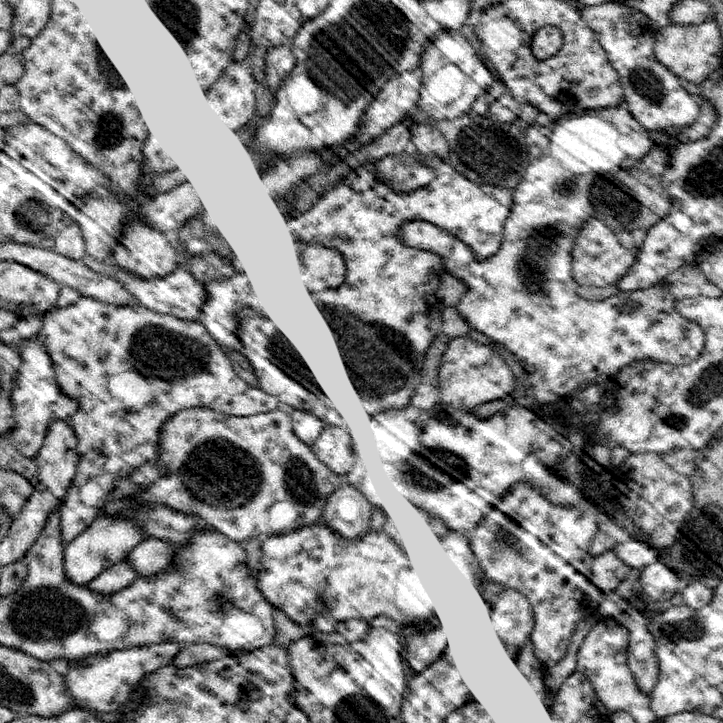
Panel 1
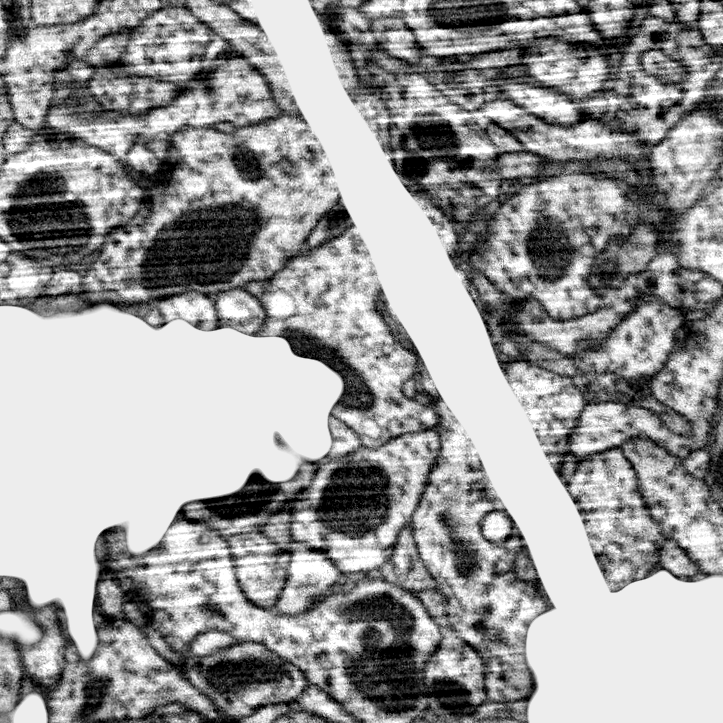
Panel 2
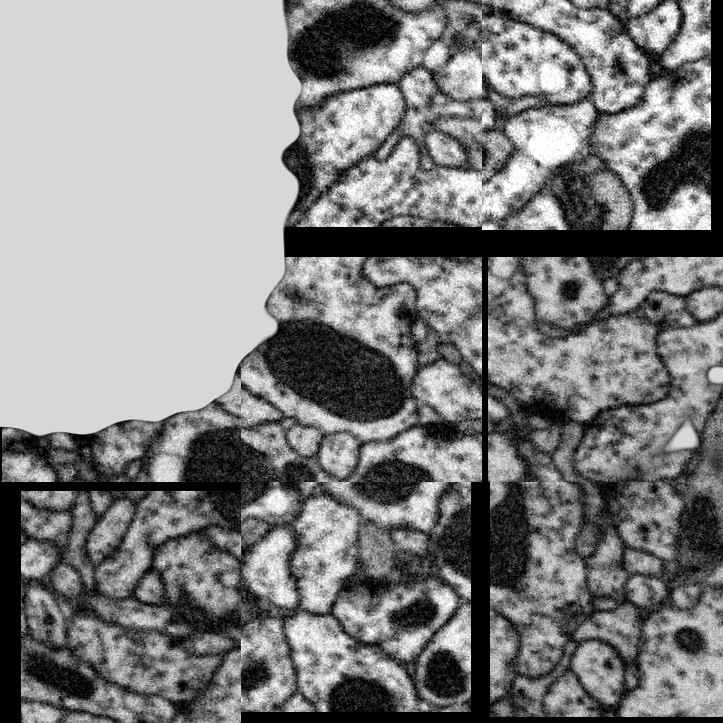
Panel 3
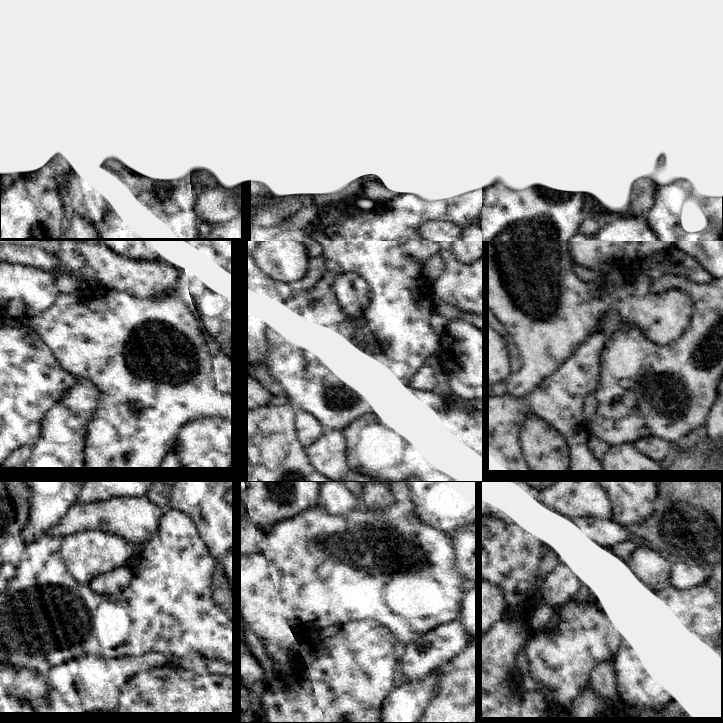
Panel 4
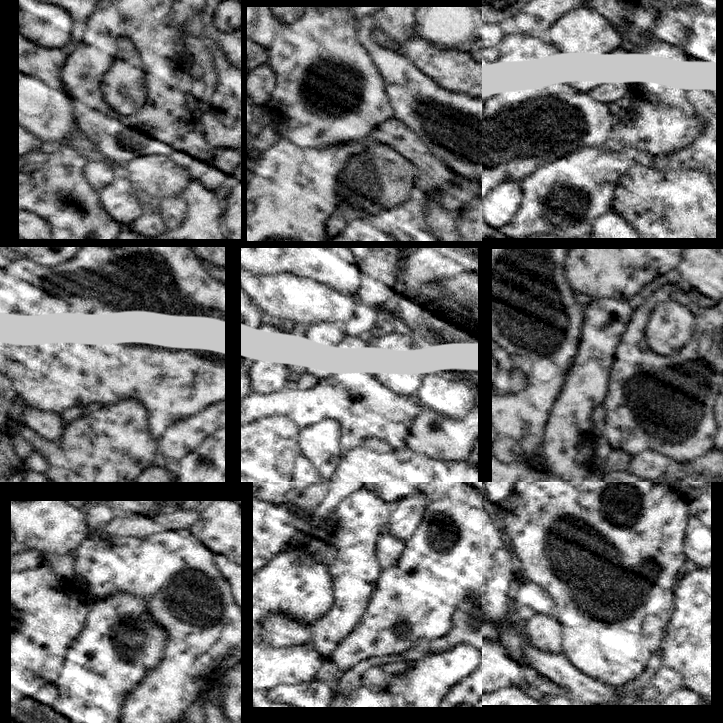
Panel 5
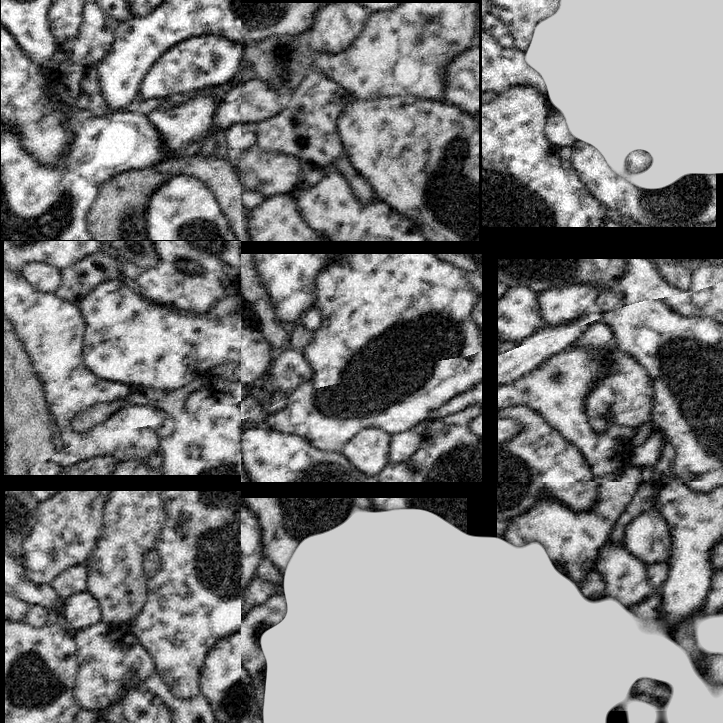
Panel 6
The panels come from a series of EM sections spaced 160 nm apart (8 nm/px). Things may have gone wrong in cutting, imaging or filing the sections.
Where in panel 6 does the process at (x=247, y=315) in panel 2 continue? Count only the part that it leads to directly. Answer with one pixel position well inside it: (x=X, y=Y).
(x=514, y=316)

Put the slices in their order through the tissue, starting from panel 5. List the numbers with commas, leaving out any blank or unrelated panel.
5, 4, 1, 3, 6, 2

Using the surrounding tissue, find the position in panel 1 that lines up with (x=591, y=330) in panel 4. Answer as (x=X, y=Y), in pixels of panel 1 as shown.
(x=608, y=346)

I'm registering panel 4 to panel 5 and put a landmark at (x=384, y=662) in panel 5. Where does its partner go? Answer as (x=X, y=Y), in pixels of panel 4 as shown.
(x=389, y=201)

